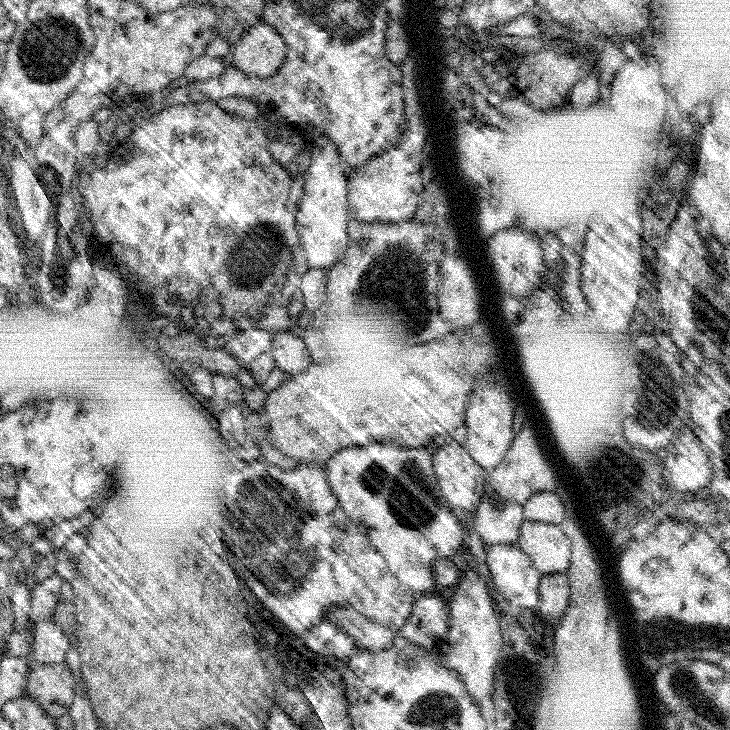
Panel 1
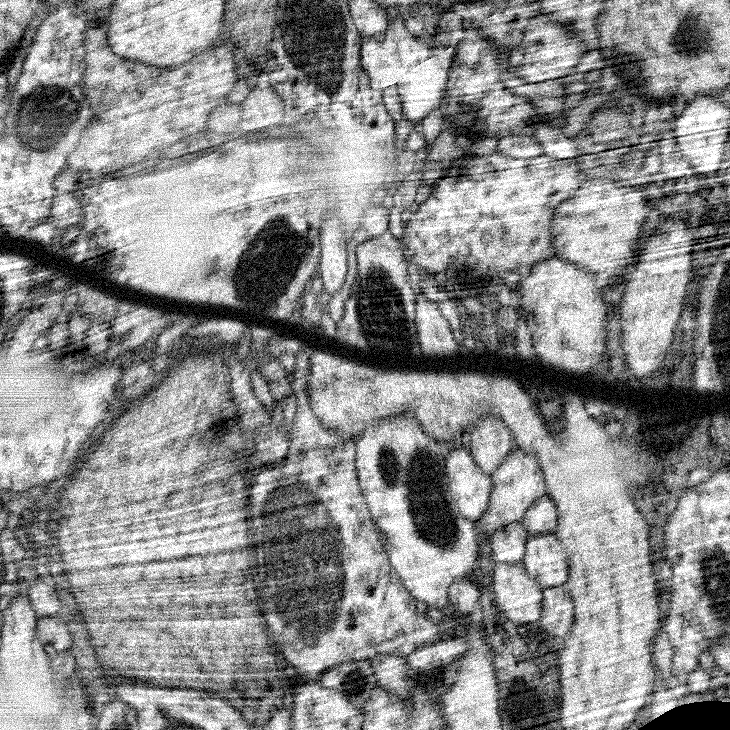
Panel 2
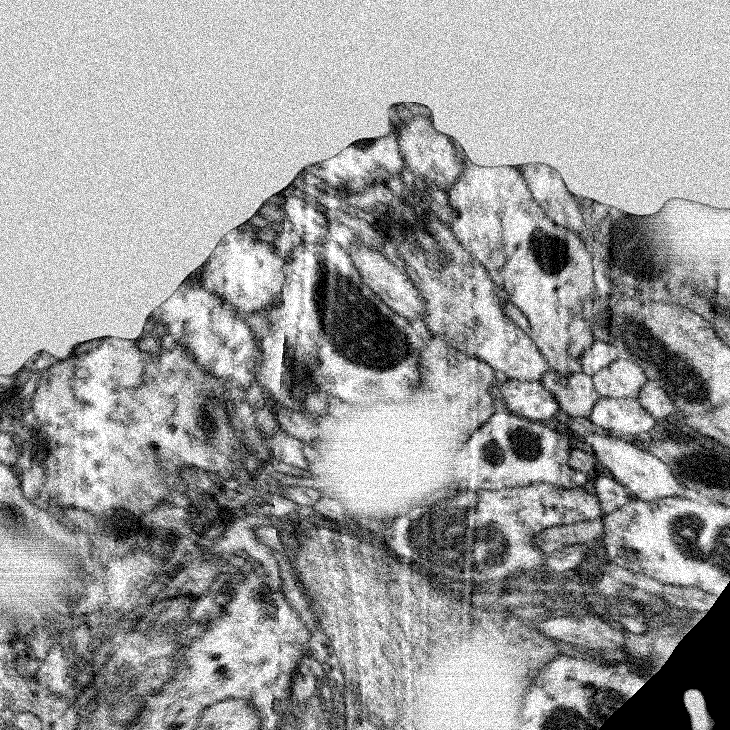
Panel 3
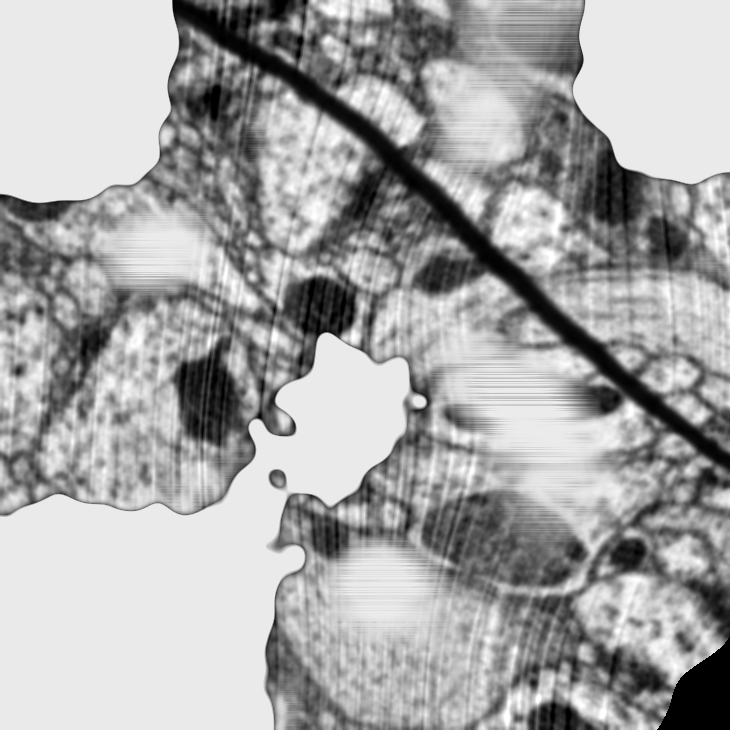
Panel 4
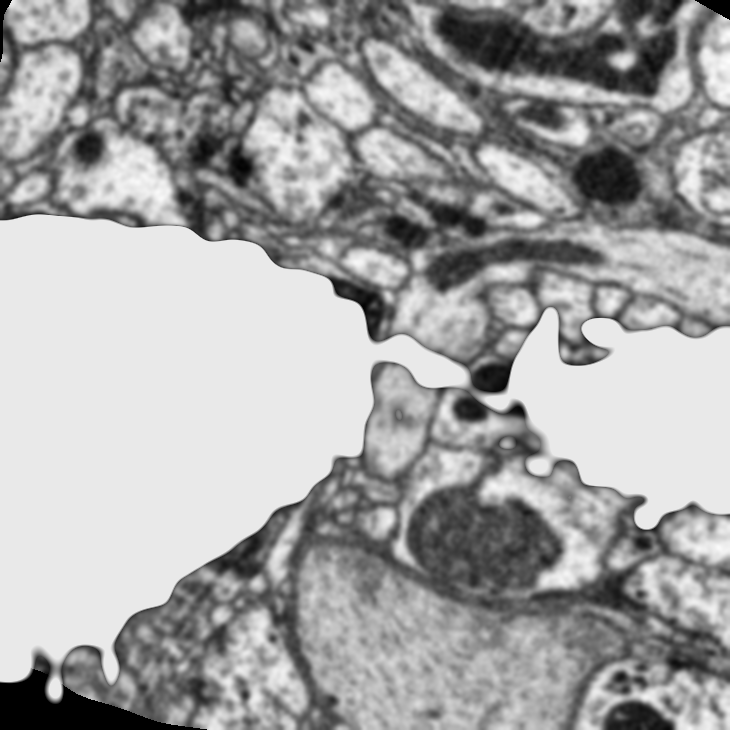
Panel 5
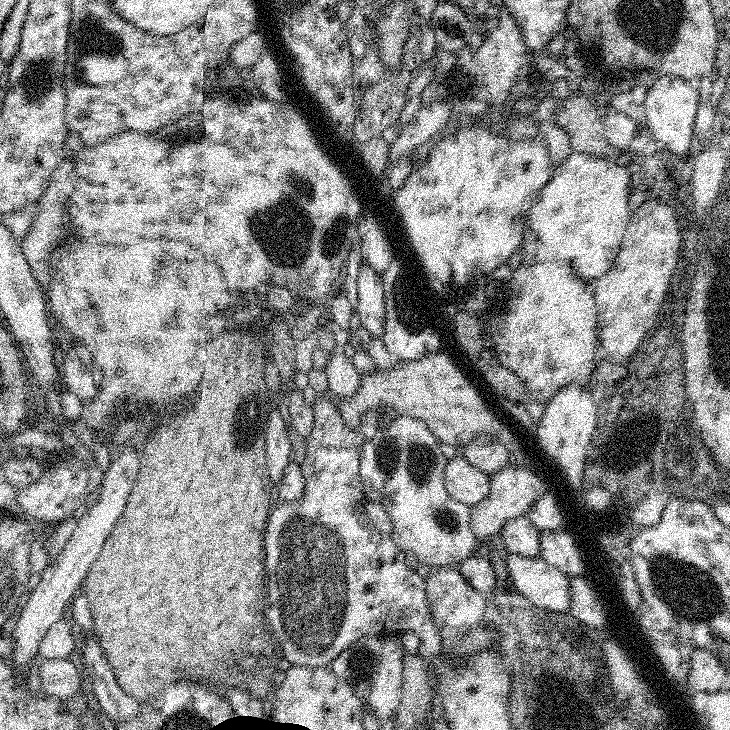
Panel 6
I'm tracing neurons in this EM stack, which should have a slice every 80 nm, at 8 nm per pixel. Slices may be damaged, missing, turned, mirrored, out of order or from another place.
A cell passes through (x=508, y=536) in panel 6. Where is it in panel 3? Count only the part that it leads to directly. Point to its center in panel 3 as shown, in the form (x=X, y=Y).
(x=576, y=395)

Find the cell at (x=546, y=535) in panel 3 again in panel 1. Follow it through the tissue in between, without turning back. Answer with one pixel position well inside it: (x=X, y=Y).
(x=371, y=636)

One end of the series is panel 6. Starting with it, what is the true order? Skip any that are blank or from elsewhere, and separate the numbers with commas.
6, 4, 2, 5, 1, 3

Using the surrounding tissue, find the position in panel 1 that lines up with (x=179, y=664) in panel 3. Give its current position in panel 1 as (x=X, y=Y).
(x=38, y=412)

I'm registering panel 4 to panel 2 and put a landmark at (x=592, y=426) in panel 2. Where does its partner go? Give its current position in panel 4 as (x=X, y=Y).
(x=564, y=276)

